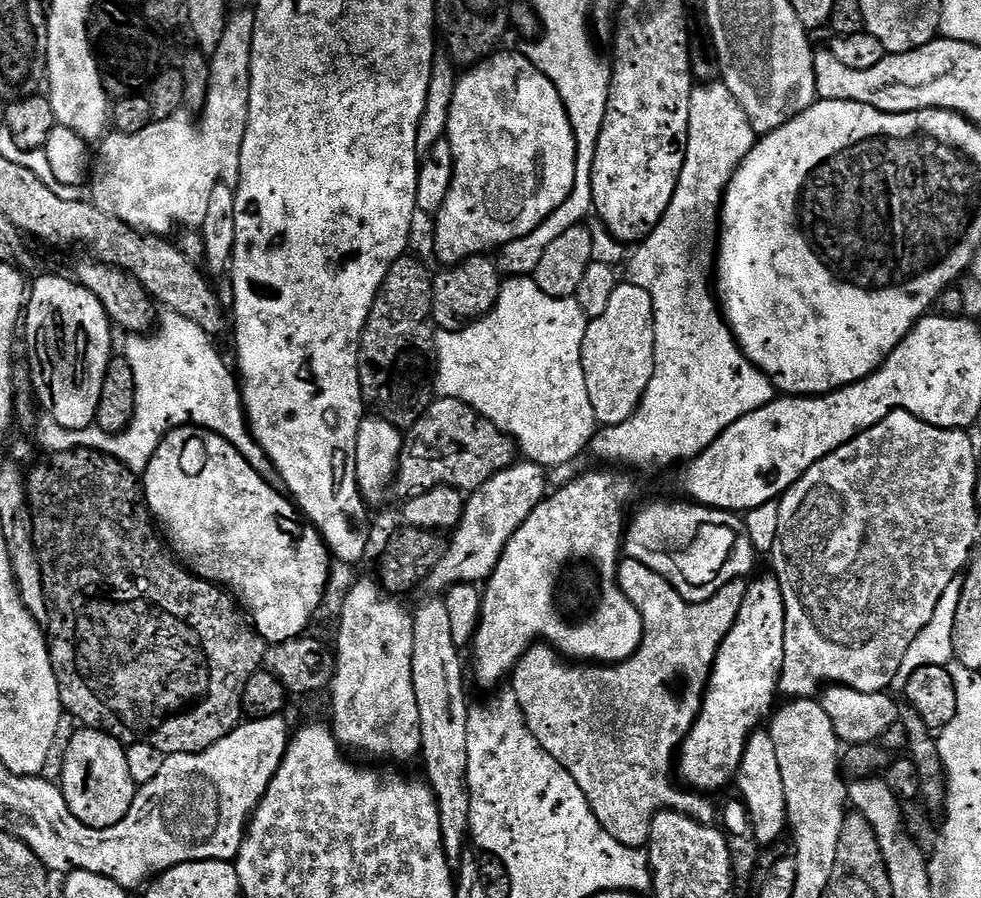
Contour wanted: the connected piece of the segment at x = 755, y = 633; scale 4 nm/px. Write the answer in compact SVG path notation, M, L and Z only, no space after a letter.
M757 575L748 584L746 594L742 598L742 606L738 610L738 618L726 634L722 646L716 655L716 664L712 668L712 676L708 679L708 690L704 694L704 706L700 709L698 718L692 723L692 728L684 738L684 743L678 749L678 776L689 789L701 794L713 794L719 788L737 779L740 762L744 753L744 745L749 736L757 729L760 719L769 715L773 707L772 699L778 696L780 682L780 667L784 665L784 599L780 583L775 575Z

